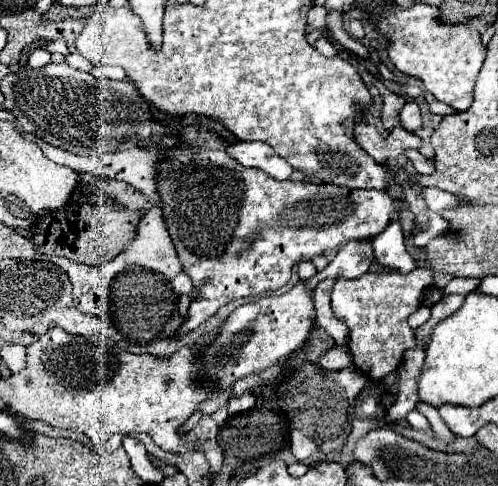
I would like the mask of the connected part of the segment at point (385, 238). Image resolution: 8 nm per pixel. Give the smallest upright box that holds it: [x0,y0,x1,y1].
[373,212,415,274]

